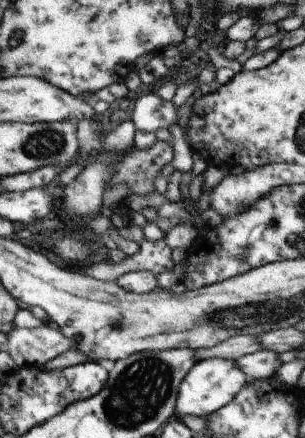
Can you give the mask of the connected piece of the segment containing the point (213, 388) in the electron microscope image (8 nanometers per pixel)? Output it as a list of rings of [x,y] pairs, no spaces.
[[[210,358],[198,361],[198,364],[186,375],[178,392],[178,402],[176,402],[176,417],[186,415],[207,417],[214,412],[218,412],[224,406],[228,406],[234,396],[248,384],[250,377],[238,364],[234,358]]]

